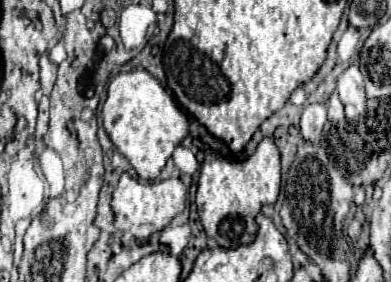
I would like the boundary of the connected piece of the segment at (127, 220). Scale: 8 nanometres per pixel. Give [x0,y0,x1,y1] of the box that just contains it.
[110,174,186,238]

